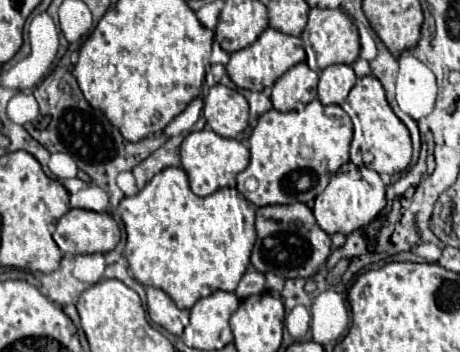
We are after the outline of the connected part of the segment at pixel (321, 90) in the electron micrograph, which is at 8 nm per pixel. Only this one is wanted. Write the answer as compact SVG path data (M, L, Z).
M330 65L318 81L318 99L322 105L342 105L354 87L356 75L350 65Z

